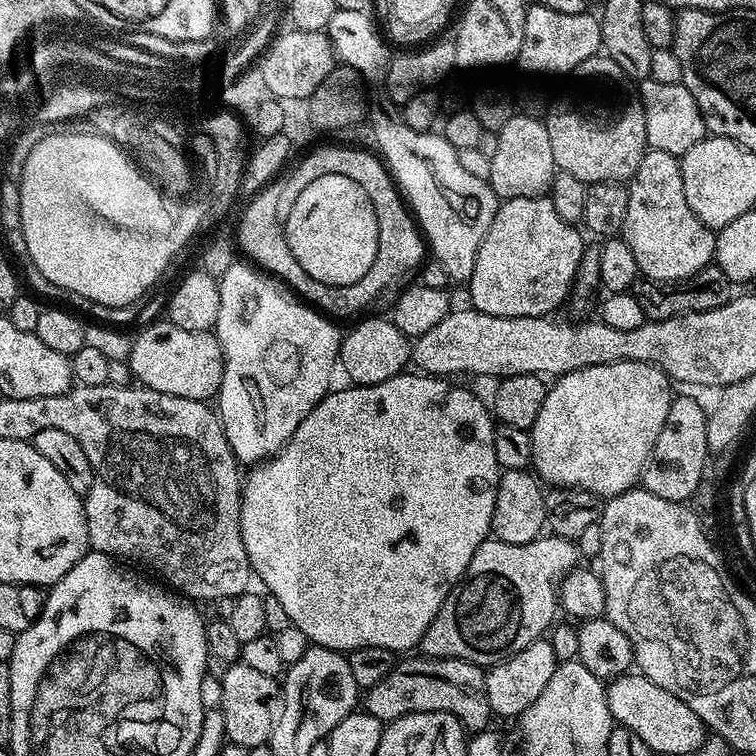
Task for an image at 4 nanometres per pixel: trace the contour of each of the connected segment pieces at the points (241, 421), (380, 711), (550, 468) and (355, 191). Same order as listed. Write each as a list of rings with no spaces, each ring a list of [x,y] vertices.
[[[254,263],[232,264],[230,270],[218,278],[218,283],[220,301],[214,334],[224,355],[218,415],[237,461],[252,466],[279,452],[306,418],[306,414],[310,414],[320,399],[328,395],[333,387],[332,371],[338,368],[342,332],[335,328],[337,325],[323,312],[309,306],[291,288]]]
[[[412,654],[401,659],[373,688],[367,689],[366,710],[374,718],[385,722],[397,720],[415,712],[445,712],[454,714],[469,733],[485,731],[494,720],[490,698],[486,698],[486,672],[481,665],[454,658],[430,658]]]
[[[623,360],[574,370],[549,387],[538,422],[530,429],[535,475],[545,485],[581,488],[601,498],[637,487],[674,399],[673,381],[661,368]]]
[[[322,174],[322,178],[314,178],[314,182],[310,182],[302,194],[298,194],[294,206],[283,217],[282,225],[290,252],[306,273],[318,282],[336,287],[346,286],[358,282],[362,274],[374,266],[380,241],[380,223],[374,214],[374,206],[370,206],[370,198],[366,198],[366,190],[362,190],[362,186],[351,178],[342,178],[342,174]]]

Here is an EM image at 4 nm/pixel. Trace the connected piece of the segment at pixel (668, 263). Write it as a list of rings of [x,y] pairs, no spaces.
[[[657,148],[645,152],[627,190],[628,205],[622,238],[634,253],[641,277],[685,280],[713,263],[716,232],[703,224],[694,210],[690,210],[686,190],[682,190],[682,170],[677,157]]]

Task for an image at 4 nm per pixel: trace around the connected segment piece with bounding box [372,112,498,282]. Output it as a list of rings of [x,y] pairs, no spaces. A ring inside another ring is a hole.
[[[376,112],[372,116],[372,132],[376,135],[375,151],[388,168],[388,174],[396,182],[400,195],[404,197],[415,221],[420,225],[427,247],[434,255],[435,263],[446,266],[449,281],[467,282],[472,277],[474,262],[490,222],[498,207],[498,198],[492,192],[492,186],[482,178],[474,178],[458,162],[456,148],[446,142],[443,134],[436,130],[419,132],[410,130],[399,116],[388,112]]]

